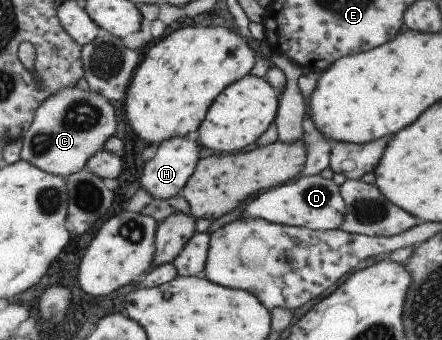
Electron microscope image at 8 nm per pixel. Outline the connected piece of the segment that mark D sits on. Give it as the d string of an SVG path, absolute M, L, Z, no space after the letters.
M319 174L303 176L261 193L246 206L242 216L263 218L277 224L307 227L316 231L335 230L341 229L343 222L347 220L347 204L341 186Z

